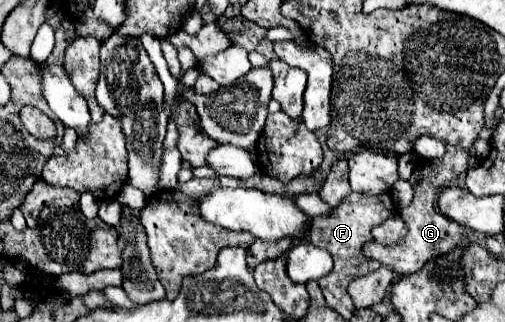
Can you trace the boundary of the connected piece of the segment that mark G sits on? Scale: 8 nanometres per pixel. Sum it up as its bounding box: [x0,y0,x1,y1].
[364,143,474,275]

